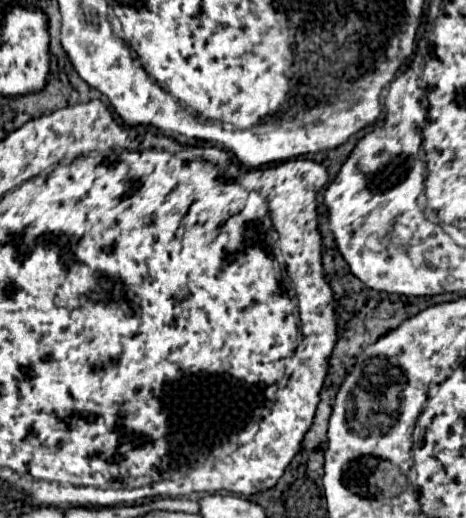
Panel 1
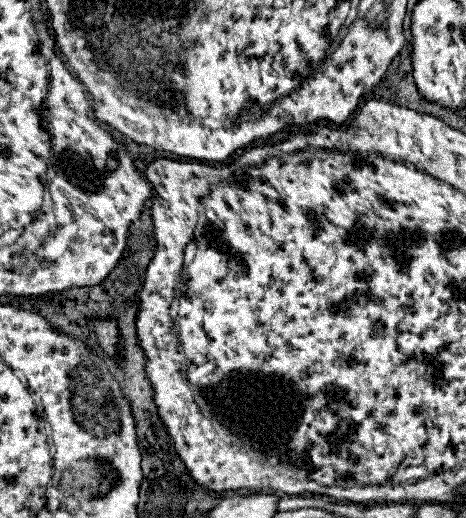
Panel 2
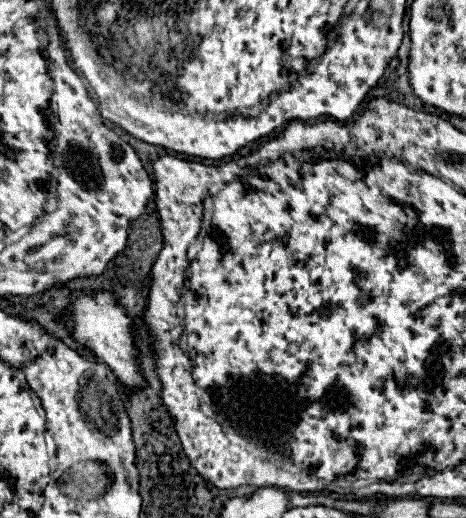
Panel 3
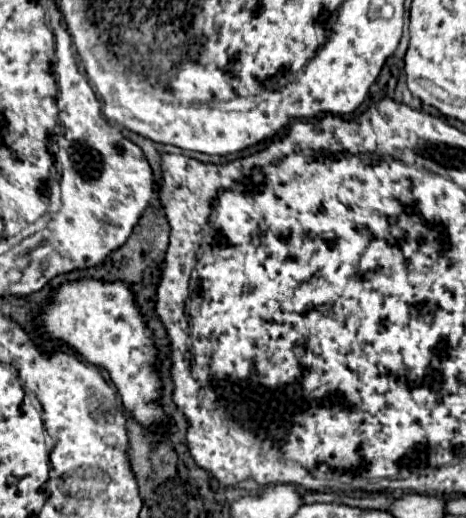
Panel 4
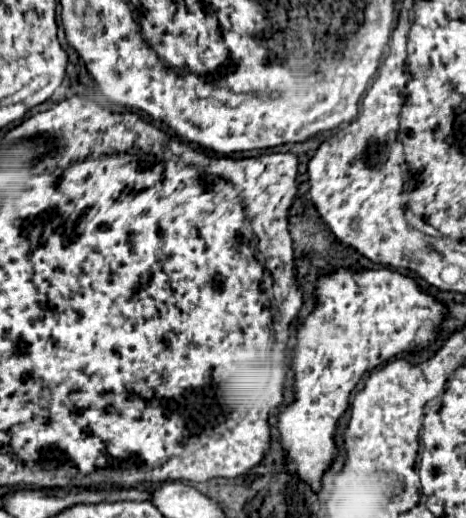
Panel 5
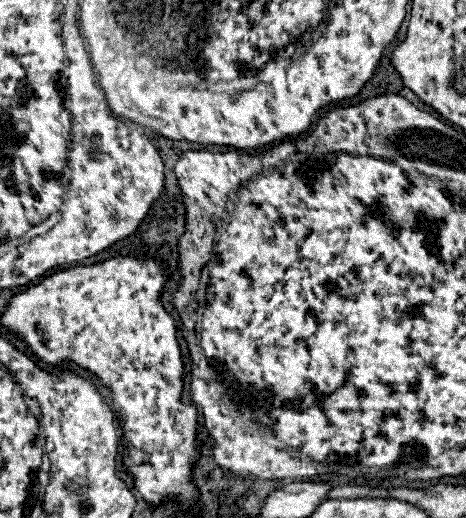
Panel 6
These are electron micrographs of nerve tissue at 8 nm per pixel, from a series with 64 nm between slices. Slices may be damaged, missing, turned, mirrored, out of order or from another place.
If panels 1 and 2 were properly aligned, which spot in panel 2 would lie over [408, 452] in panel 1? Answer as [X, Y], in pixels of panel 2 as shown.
[57, 452]

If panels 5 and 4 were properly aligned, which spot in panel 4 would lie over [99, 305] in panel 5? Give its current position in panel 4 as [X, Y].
[366, 305]

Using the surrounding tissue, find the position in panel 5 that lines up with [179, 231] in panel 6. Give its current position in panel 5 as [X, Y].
[286, 231]

